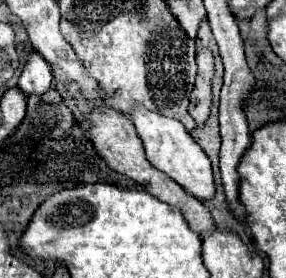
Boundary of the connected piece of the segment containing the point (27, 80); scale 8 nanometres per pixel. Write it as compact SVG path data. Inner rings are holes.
M30 52L28 54L28 62L20 74L18 80L18 88L22 88L22 92L26 96L30 94L44 94L48 88L52 86L52 68L46 60L42 60L42 56L38 52Z

